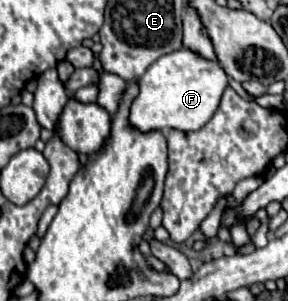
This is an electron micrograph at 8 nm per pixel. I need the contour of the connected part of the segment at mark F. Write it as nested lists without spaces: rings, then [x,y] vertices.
[[[188,48],[160,56],[140,78],[140,94],[130,108],[130,124],[142,132],[150,130],[198,130],[216,112],[220,98],[228,86],[228,74],[218,60],[208,62]]]

